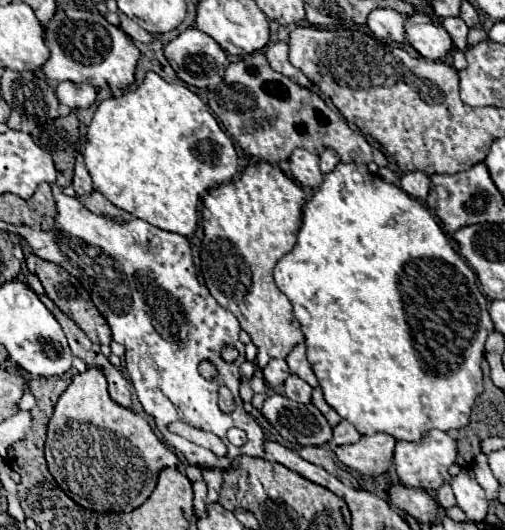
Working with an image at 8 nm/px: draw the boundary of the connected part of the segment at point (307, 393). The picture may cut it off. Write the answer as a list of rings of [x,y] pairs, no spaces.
[[[288,376],[288,380],[284,382],[284,390],[286,390],[286,396],[294,402],[302,402],[302,404],[310,404],[310,396],[312,396],[312,388],[300,380],[298,376]]]

